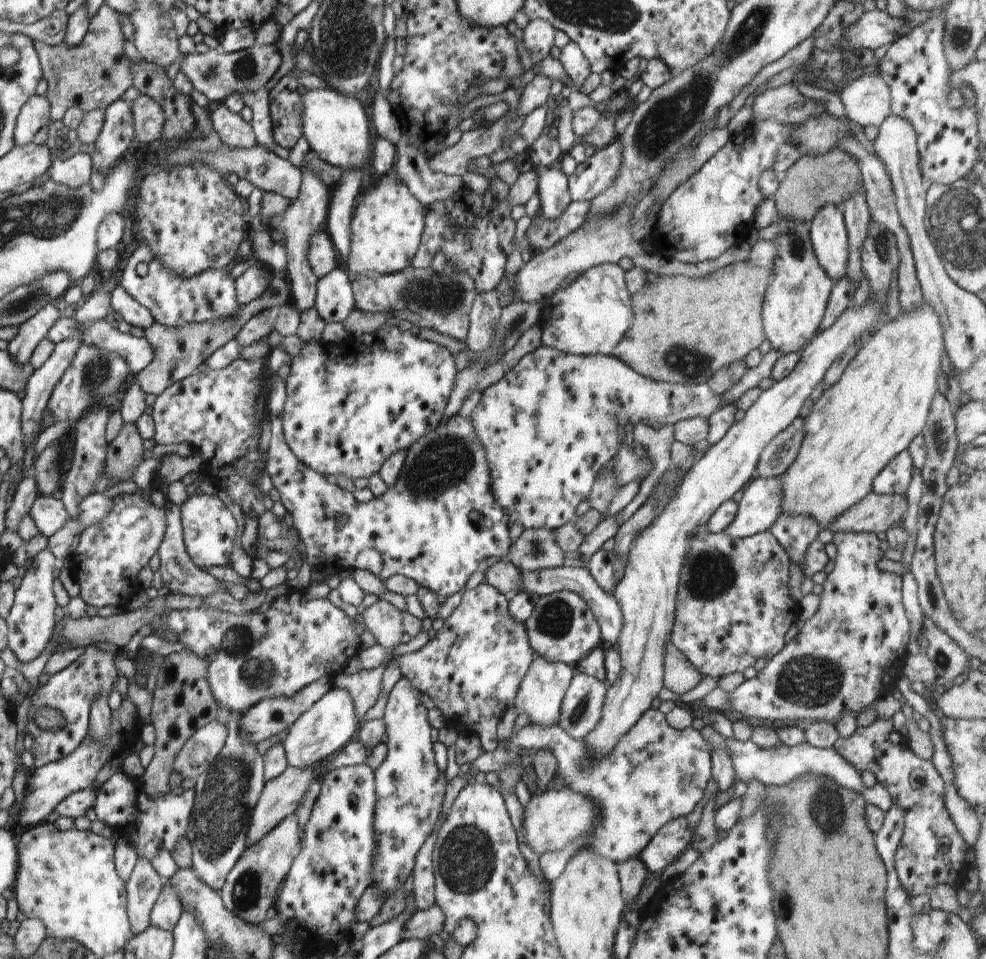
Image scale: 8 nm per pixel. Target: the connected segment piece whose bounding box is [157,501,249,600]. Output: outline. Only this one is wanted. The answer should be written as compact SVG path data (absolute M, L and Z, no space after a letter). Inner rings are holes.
M168 501L165 505L166 531L164 539L157 551L160 556L160 574L164 581L164 585L168 586L171 593L179 593L180 595L189 596L210 596L219 589L230 592L234 600L242 600L249 590L243 583L219 583L219 581L211 576L208 572L198 568L188 556L186 552L186 544L184 544L184 530L182 527L181 507Z

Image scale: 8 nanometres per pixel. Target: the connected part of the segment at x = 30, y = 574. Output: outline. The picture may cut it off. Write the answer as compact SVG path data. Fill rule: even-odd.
M46 548L32 559L32 566L27 569L22 578L20 588L15 591L15 600L4 620L8 626L8 647L21 663L28 663L40 656L40 652L48 646L54 630L54 608L56 608L56 594L52 594L54 581L54 556L52 550Z

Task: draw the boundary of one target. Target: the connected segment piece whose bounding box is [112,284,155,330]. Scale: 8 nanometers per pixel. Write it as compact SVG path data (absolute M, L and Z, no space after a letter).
M121 284L112 292L112 309L112 312L118 312L122 321L132 327L146 330L155 322L152 314L131 298Z

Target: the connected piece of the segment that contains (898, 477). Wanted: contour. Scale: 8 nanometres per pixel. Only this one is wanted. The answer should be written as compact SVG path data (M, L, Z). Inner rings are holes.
M903 450L876 475L873 480L873 491L883 495L897 494L904 497L914 468L910 453Z

